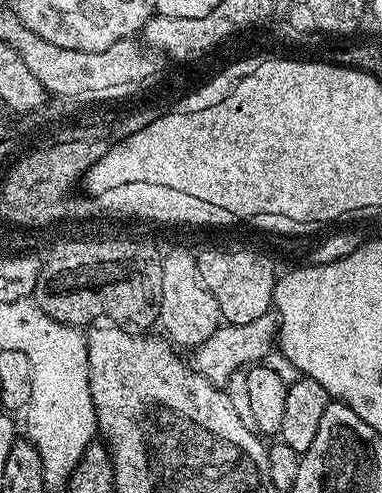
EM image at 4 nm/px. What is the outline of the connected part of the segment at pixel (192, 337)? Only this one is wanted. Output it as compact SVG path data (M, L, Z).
M174 248L162 258L162 294L158 297L158 320L162 328L175 340L173 343L197 346L220 325L222 315L216 298L204 286L198 269L198 257L186 248Z

